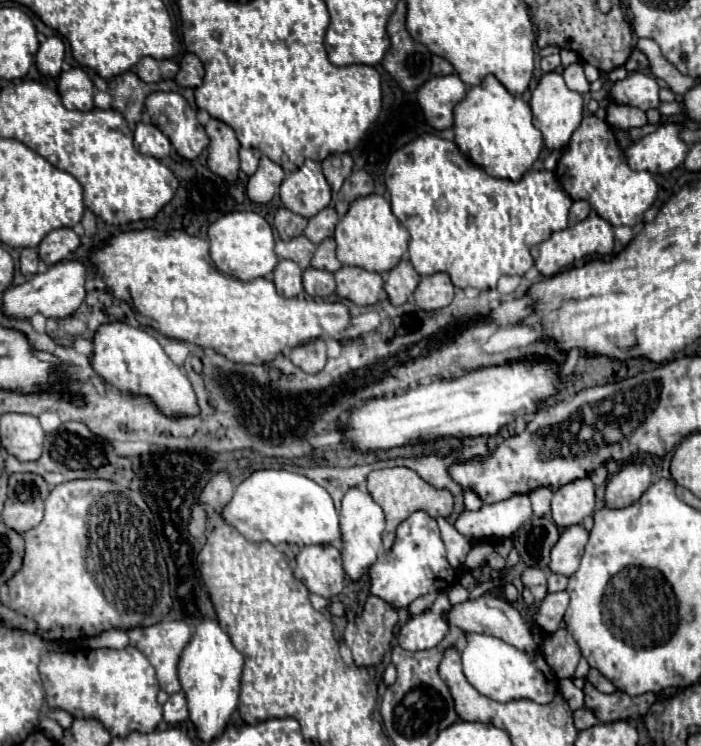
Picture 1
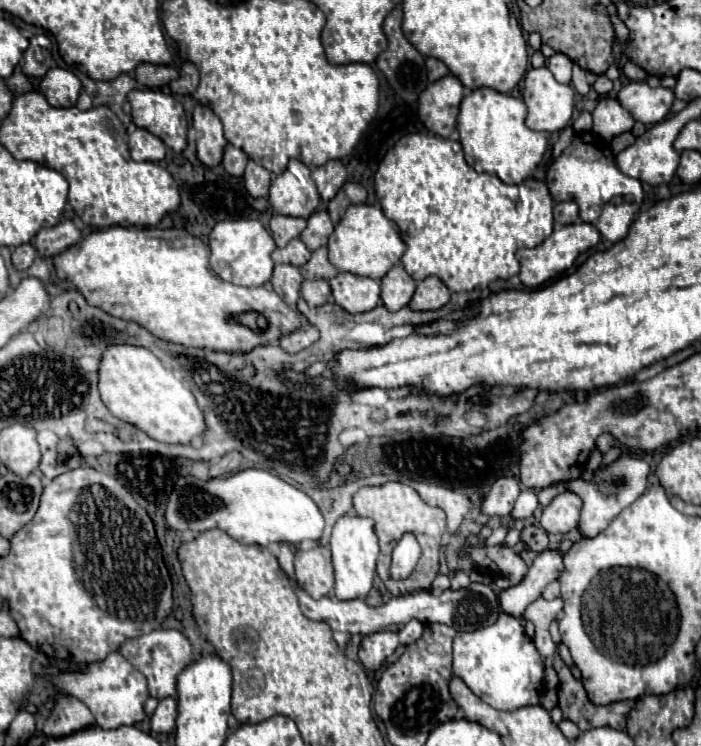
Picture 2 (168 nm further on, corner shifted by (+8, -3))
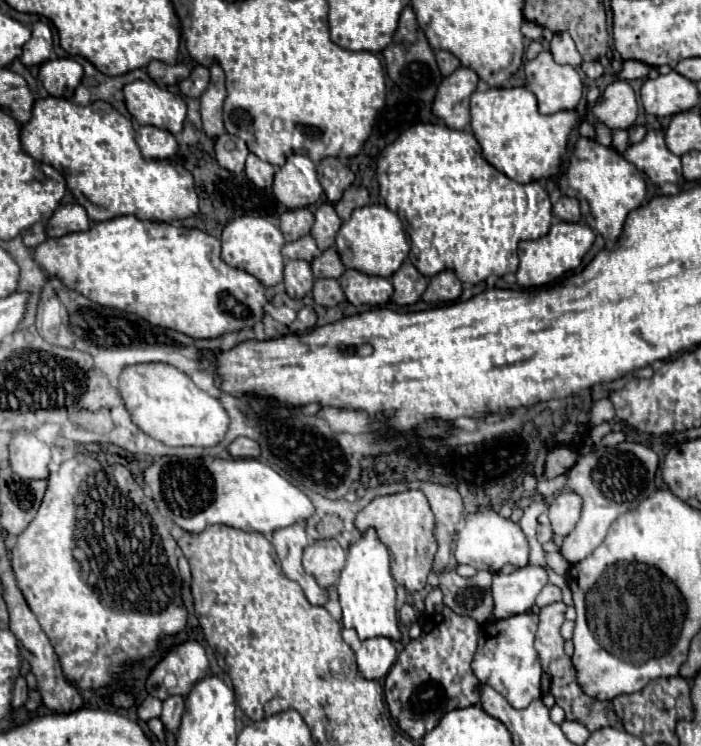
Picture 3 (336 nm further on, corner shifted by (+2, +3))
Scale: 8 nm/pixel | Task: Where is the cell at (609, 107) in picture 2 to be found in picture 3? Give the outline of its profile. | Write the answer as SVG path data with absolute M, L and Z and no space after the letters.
M614 81L604 89L592 111L610 129L632 127L638 115L634 89L626 81Z

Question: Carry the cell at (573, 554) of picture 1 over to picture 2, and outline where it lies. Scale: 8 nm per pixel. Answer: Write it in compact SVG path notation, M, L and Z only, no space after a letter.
M560 551L540 553L530 565L526 577L518 585L512 585L498 593L502 611L514 617L522 617L526 607L542 597L544 587L560 577L562 569L564 569L564 557Z

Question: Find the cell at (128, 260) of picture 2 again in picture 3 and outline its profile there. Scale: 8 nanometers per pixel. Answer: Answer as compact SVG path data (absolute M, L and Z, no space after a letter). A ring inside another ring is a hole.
M132 215L116 217L112 221L96 223L84 233L70 233L60 239L46 239L34 249L34 259L50 275L58 277L68 289L74 289L90 301L114 309L134 313L152 325L174 329L192 339L214 339L238 329L252 329L254 323L262 321L266 311L264 305L272 301L268 289L250 273L228 267L220 259L220 241L200 229L186 229L174 223L140 221ZM224 293L250 309L246 319L236 319L222 307Z

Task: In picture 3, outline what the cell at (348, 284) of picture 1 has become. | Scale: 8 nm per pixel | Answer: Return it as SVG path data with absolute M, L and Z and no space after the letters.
M346 269L338 279L346 299L354 305L384 305L392 297L392 283L386 277L366 275L354 269Z

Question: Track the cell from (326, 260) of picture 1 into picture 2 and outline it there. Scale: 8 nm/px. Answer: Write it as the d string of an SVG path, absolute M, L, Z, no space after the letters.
M320 247L312 253L312 259L300 267L304 279L332 279L338 269L328 261L328 249L326 247Z

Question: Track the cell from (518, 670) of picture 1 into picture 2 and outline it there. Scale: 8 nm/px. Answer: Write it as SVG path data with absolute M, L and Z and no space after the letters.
M502 613L491 626L457 633L454 639L454 675L494 709L516 711L540 701L544 663L534 641L526 635L522 621Z

